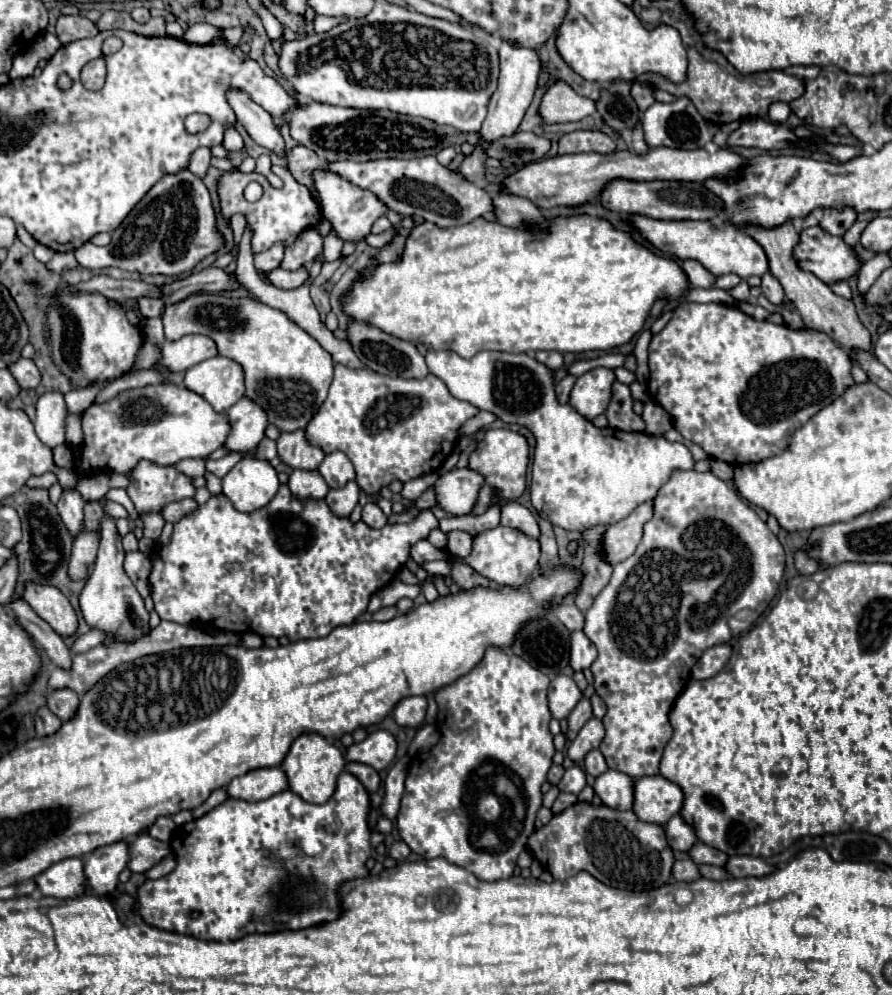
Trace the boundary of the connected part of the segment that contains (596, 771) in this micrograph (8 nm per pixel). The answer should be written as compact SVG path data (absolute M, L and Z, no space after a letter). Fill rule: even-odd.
M591 750L587 756L585 756L585 772L591 774L593 778L597 778L599 774L603 774L607 770L607 762L603 758L603 754L599 750Z

